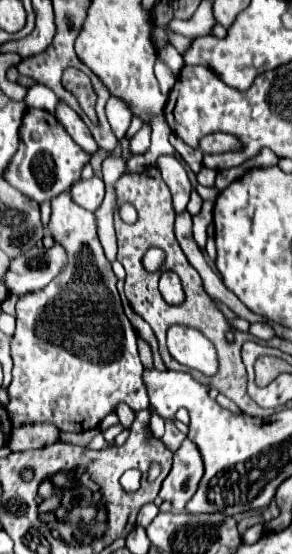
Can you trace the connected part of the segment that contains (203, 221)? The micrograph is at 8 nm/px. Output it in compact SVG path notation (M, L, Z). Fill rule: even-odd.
M204 201L202 211L194 217L194 239L202 251L206 249L206 239L208 239L206 227L212 223L212 207L214 207L212 201Z

